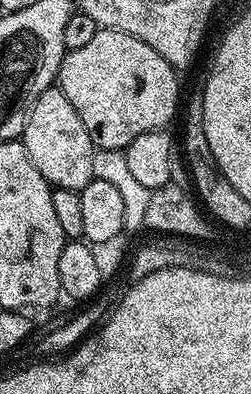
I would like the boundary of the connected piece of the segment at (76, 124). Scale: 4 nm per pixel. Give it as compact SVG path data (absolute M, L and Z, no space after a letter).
M58 87L45 88L40 98L36 98L20 139L28 150L28 158L32 158L32 166L36 166L36 170L40 170L43 178L54 188L67 188L79 193L94 179L94 143L92 138L88 138L88 130L84 130L84 122L80 122L80 114L72 110L72 102L64 98Z

